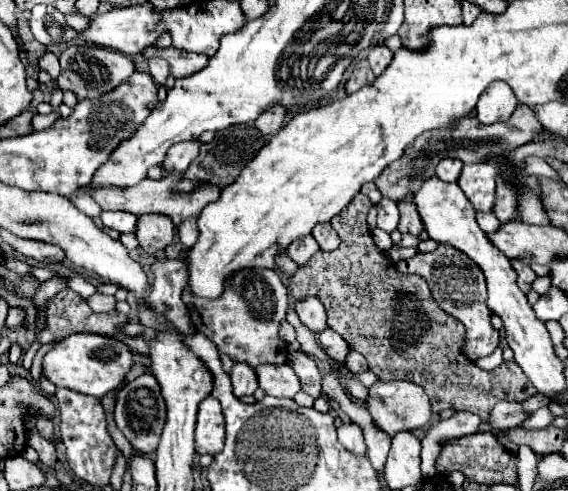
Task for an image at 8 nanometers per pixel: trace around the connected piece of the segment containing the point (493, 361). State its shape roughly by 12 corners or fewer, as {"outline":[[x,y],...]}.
{"outline":[[502,349],[474,361],[480,369],[490,371],[502,363]]}

